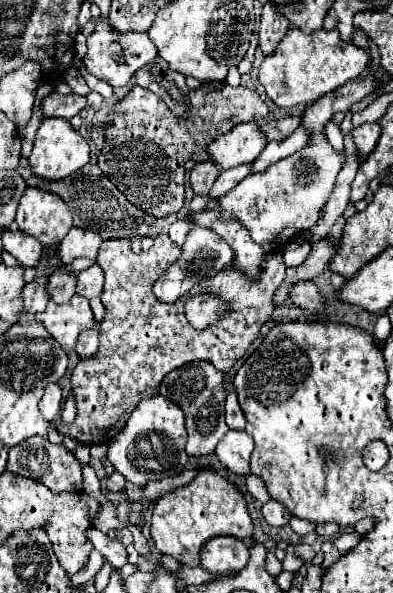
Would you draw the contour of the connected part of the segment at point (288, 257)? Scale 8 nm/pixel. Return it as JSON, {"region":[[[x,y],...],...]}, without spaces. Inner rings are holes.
{"region":[[[290,243],[284,251],[284,263],[288,267],[298,267],[298,265],[302,265],[302,261],[306,259],[308,253],[310,253],[310,243],[304,243],[304,245]]]}

